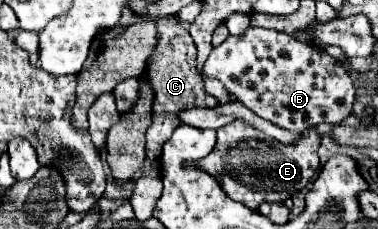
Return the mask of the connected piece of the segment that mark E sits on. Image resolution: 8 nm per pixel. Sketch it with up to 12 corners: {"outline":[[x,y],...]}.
{"outline":[[217,132],[213,152],[183,166],[215,176],[255,210],[313,182],[321,134],[283,146]]}

